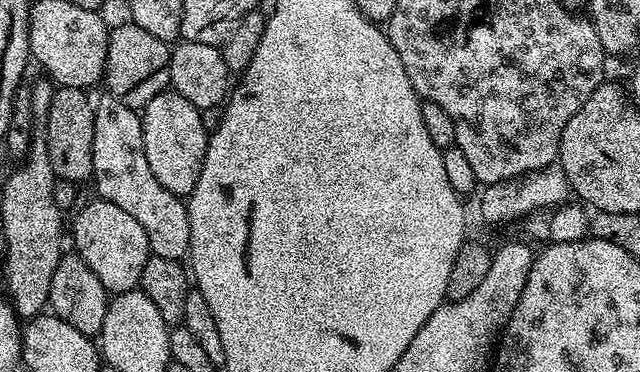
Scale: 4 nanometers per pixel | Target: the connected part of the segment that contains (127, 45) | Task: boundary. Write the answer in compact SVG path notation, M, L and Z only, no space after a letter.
M125 21L118 27L114 26L109 33L107 41L107 61L105 62L105 73L103 76L103 87L106 87L108 94L114 99L123 101L123 105L134 109L144 109L151 101L151 97L155 97L160 91L166 90L170 86L169 81L169 56L171 47L168 42L159 37L155 37L152 33L147 33L147 29L139 29L139 25L135 25L131 21Z

